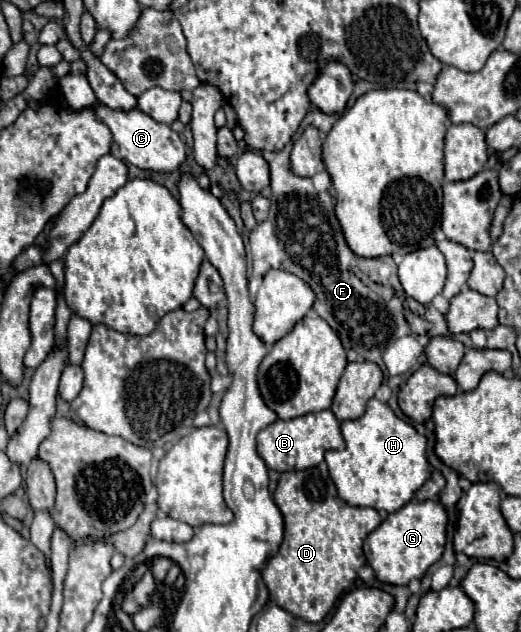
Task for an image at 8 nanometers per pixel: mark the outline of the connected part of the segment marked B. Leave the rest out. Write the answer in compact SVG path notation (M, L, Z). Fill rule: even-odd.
M328 409L320 413L308 413L290 421L278 419L258 433L258 455L264 459L268 469L280 473L316 467L324 461L324 453L328 449L344 449L344 445L346 443L340 433L340 421Z

